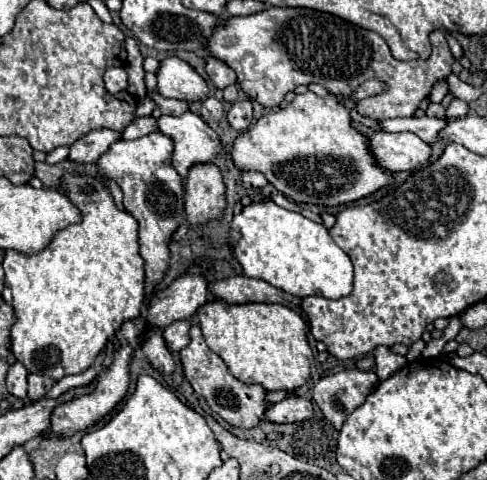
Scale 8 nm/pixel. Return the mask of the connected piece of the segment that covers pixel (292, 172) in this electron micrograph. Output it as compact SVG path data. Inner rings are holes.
M370 79L360 85L360 89L354 93L354 97L344 99L346 105L340 105L340 99L334 95L328 97L318 97L312 91L304 95L296 95L294 101L286 109L278 109L272 113L266 113L256 121L252 129L246 133L240 133L234 139L230 157L234 161L234 167L240 171L258 171L262 173L280 193L284 193L288 199L294 199L296 203L310 203L310 205L324 205L324 207L334 207L334 205L344 205L358 201L380 187L388 185L392 181L392 175L388 171L382 171L374 157L370 155L368 147L368 137L358 133L356 129L350 127L350 109L358 99L376 95L384 91L384 83Z

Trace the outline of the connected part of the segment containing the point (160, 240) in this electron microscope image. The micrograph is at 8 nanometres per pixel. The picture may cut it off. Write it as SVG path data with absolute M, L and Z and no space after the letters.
M154 131L134 141L118 141L110 151L98 157L96 167L104 179L112 179L124 193L126 211L138 221L140 255L146 265L146 299L152 295L154 285L168 271L168 241L184 219L184 185L182 177L170 165L174 143L170 137Z

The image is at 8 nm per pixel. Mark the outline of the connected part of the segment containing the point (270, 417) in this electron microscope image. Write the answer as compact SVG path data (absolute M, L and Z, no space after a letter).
M286 397L266 409L264 419L272 423L296 423L312 417L312 403L304 397Z

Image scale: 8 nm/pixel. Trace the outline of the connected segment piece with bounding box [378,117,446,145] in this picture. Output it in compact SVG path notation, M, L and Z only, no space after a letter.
M408 117L408 119L384 119L384 121L378 121L378 127L380 131L410 131L414 135L418 135L422 141L426 141L428 145L436 143L440 137L438 137L438 131L446 125L446 119L432 119L432 117Z

